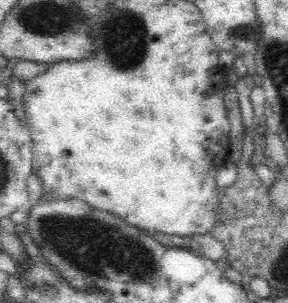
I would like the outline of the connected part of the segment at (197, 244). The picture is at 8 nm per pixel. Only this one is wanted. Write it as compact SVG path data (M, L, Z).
M162 233L152 234L156 240L160 240L162 245L175 246L180 248L187 248L198 254L204 256L223 265L224 256L224 246L220 240L213 238L210 233L193 235L188 237L178 237L175 235L164 235Z

